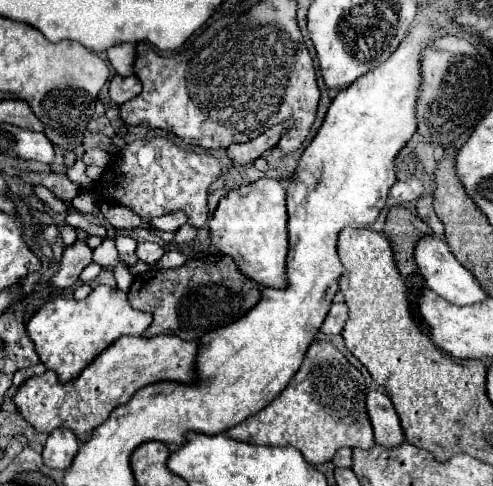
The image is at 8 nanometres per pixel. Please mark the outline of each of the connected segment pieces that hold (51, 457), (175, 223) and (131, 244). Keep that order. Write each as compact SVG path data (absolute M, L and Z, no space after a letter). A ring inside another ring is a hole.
M56 428L48 434L42 458L48 468L66 470L76 452L78 452L78 438L74 436L74 432L68 428Z
M174 212L174 214L164 214L164 216L158 216L150 222L152 228L156 230L166 230L166 232L176 232L180 226L186 224L186 216L182 212Z
M118 236L116 238L116 248L118 248L118 254L128 254L132 256L136 252L136 242L130 238L130 236Z

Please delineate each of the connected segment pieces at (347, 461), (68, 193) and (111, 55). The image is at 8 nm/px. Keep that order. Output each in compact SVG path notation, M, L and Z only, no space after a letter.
M342 448L336 452L336 456L332 458L334 466L338 468L352 468L352 450L350 448Z
M20 172L20 178L32 186L36 184L46 186L62 202L68 202L80 194L80 184L72 182L66 172L62 174L60 172Z
M118 44L118 46L108 48L108 60L114 66L118 76L126 78L132 74L134 54L136 54L136 44Z

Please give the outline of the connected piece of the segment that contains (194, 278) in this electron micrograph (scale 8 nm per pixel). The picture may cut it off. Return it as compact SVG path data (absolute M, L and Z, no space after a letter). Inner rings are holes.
M212 256L206 260L190 260L188 264L172 270L148 270L134 278L128 300L134 308L154 316L144 336L174 334L182 340L200 340L206 332L228 326L242 318L260 302L262 294L256 282L240 274L230 256ZM230 282L240 288L230 290Z

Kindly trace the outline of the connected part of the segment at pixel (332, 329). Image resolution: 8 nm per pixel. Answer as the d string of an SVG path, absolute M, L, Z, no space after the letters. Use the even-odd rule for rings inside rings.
M332 304L330 312L324 318L324 324L320 326L322 334L340 334L346 320L346 304Z

